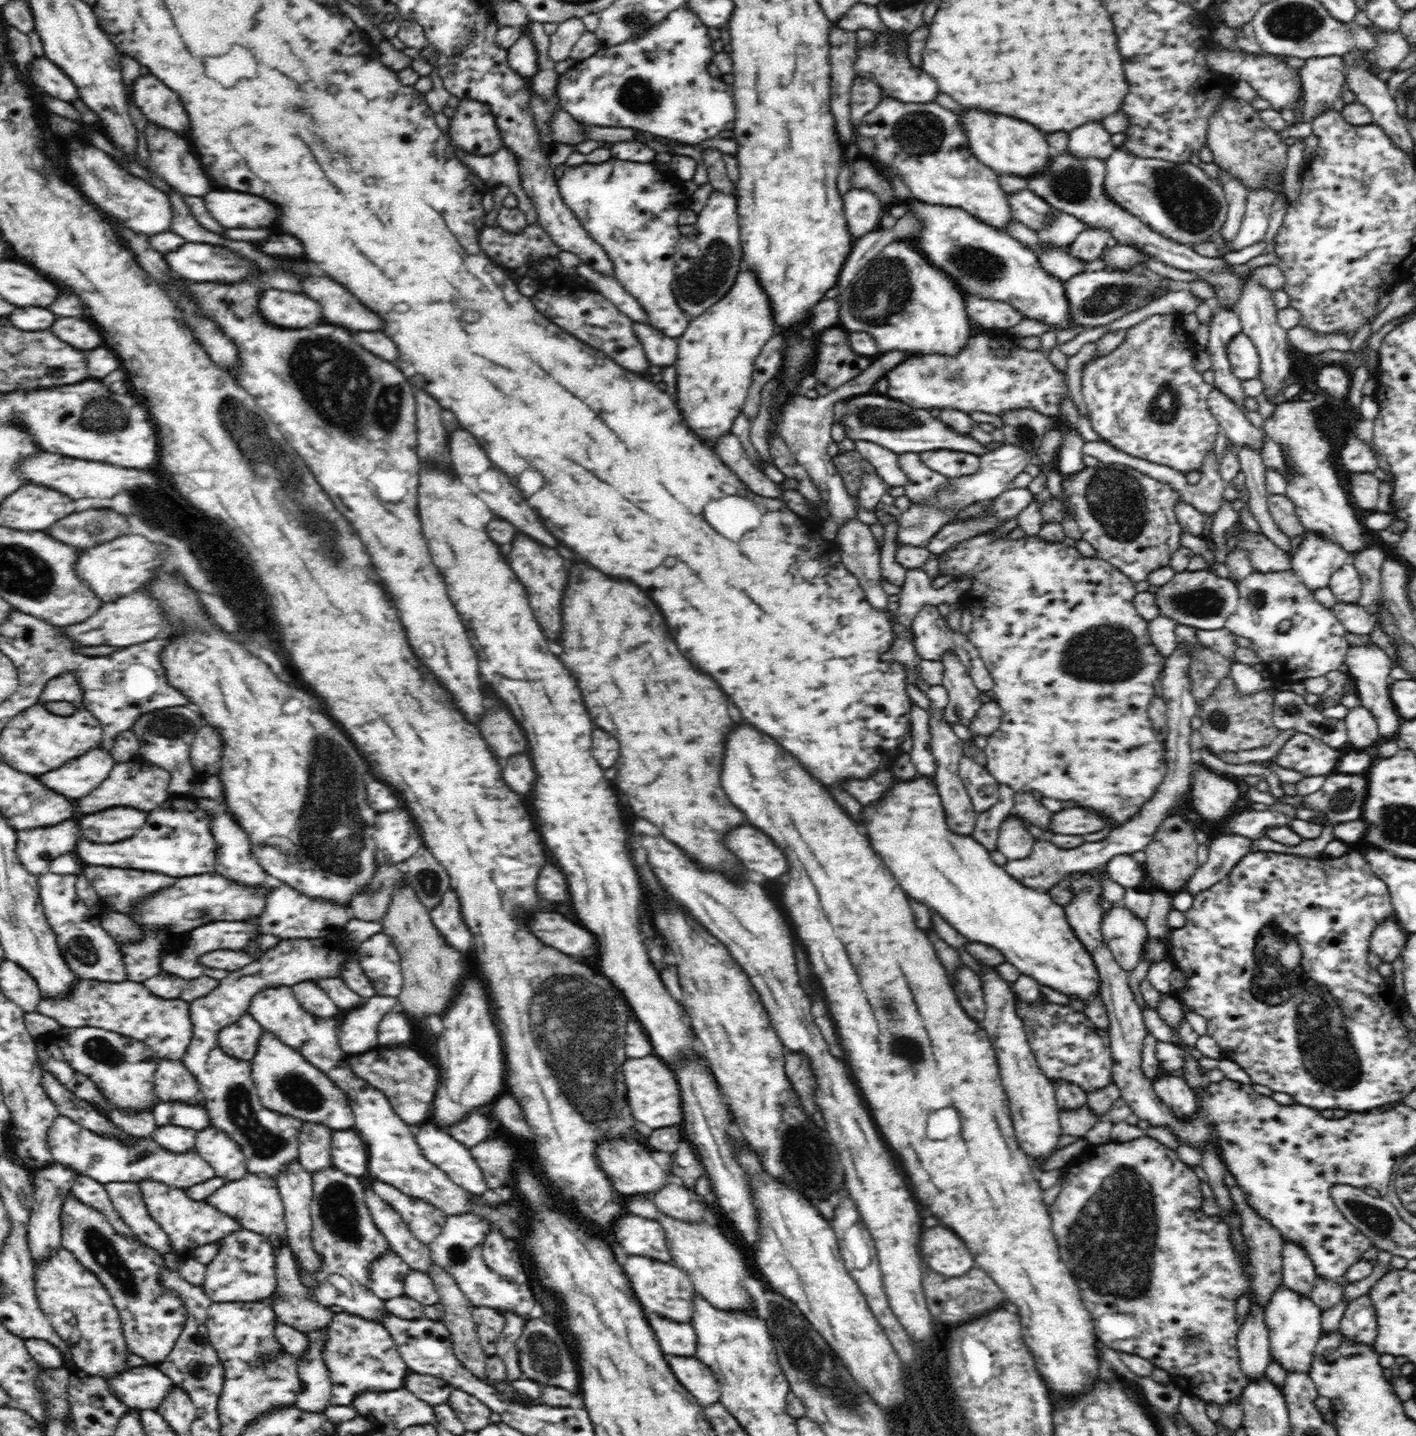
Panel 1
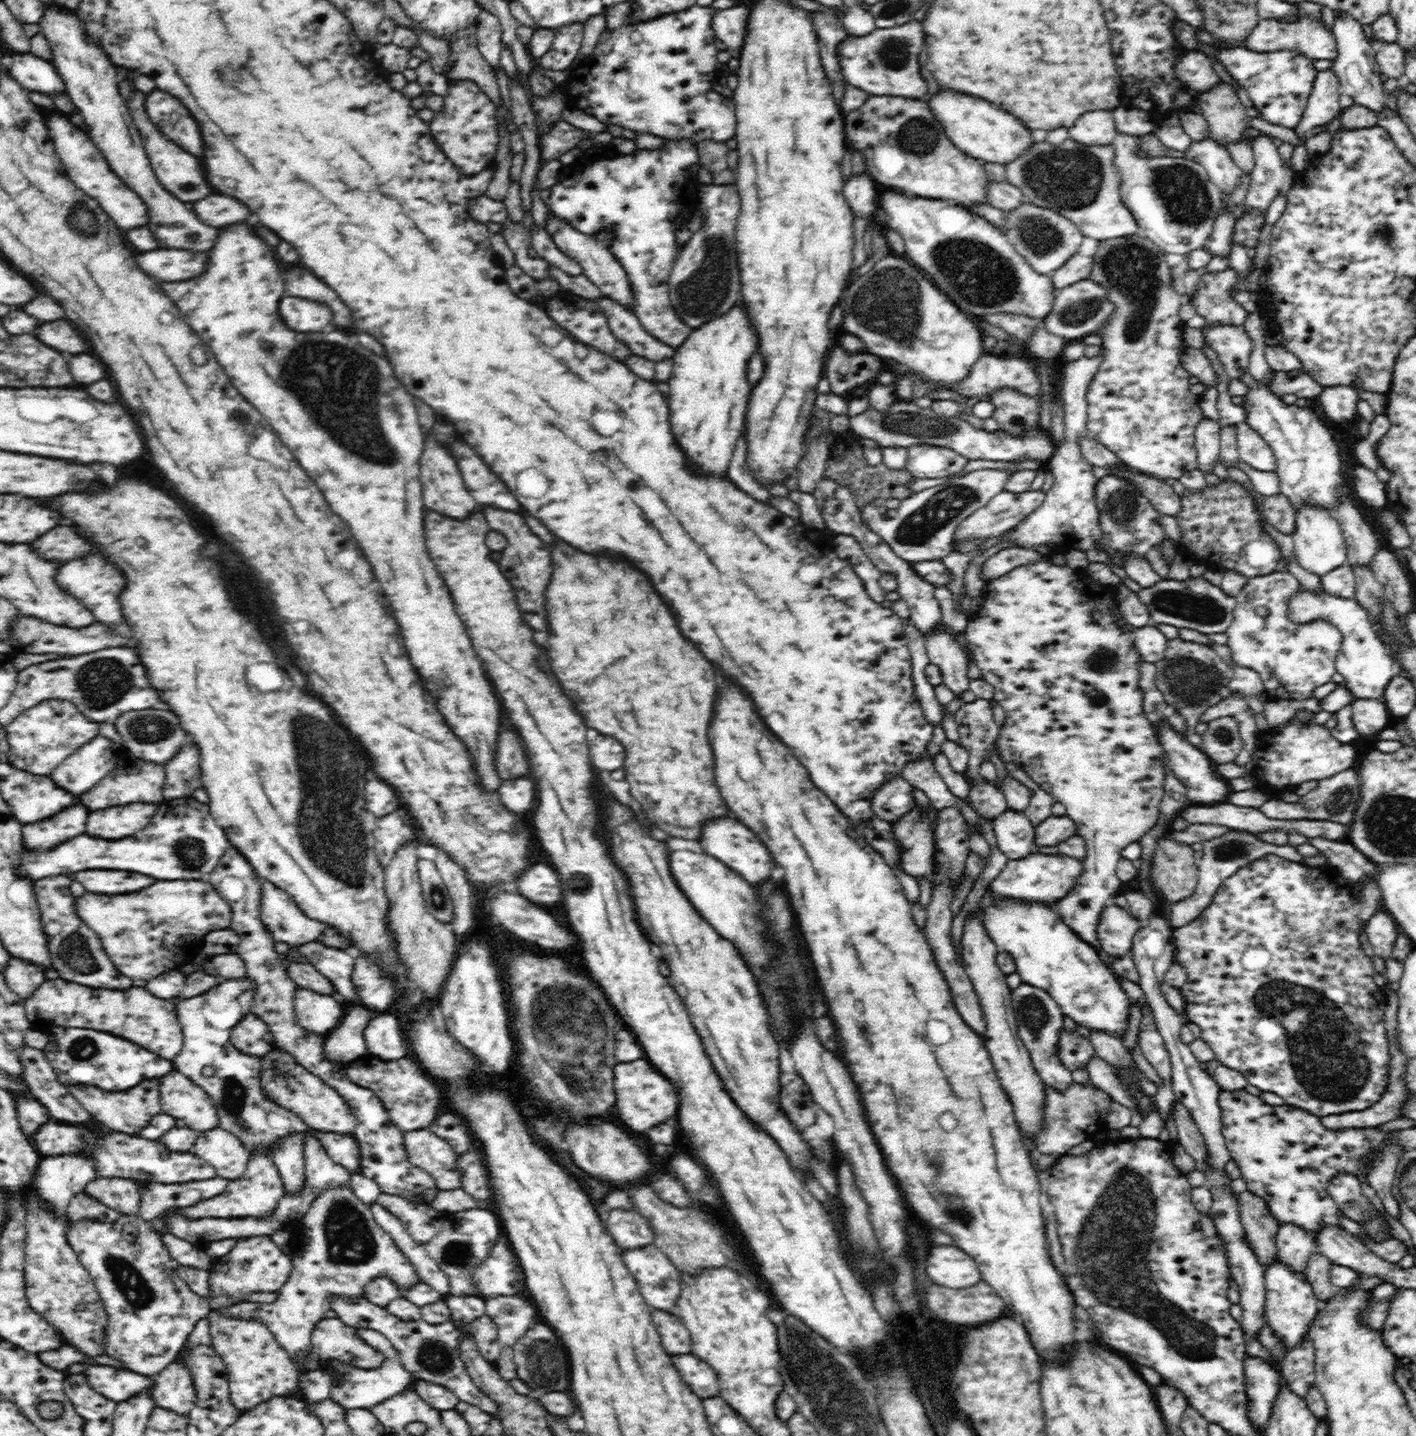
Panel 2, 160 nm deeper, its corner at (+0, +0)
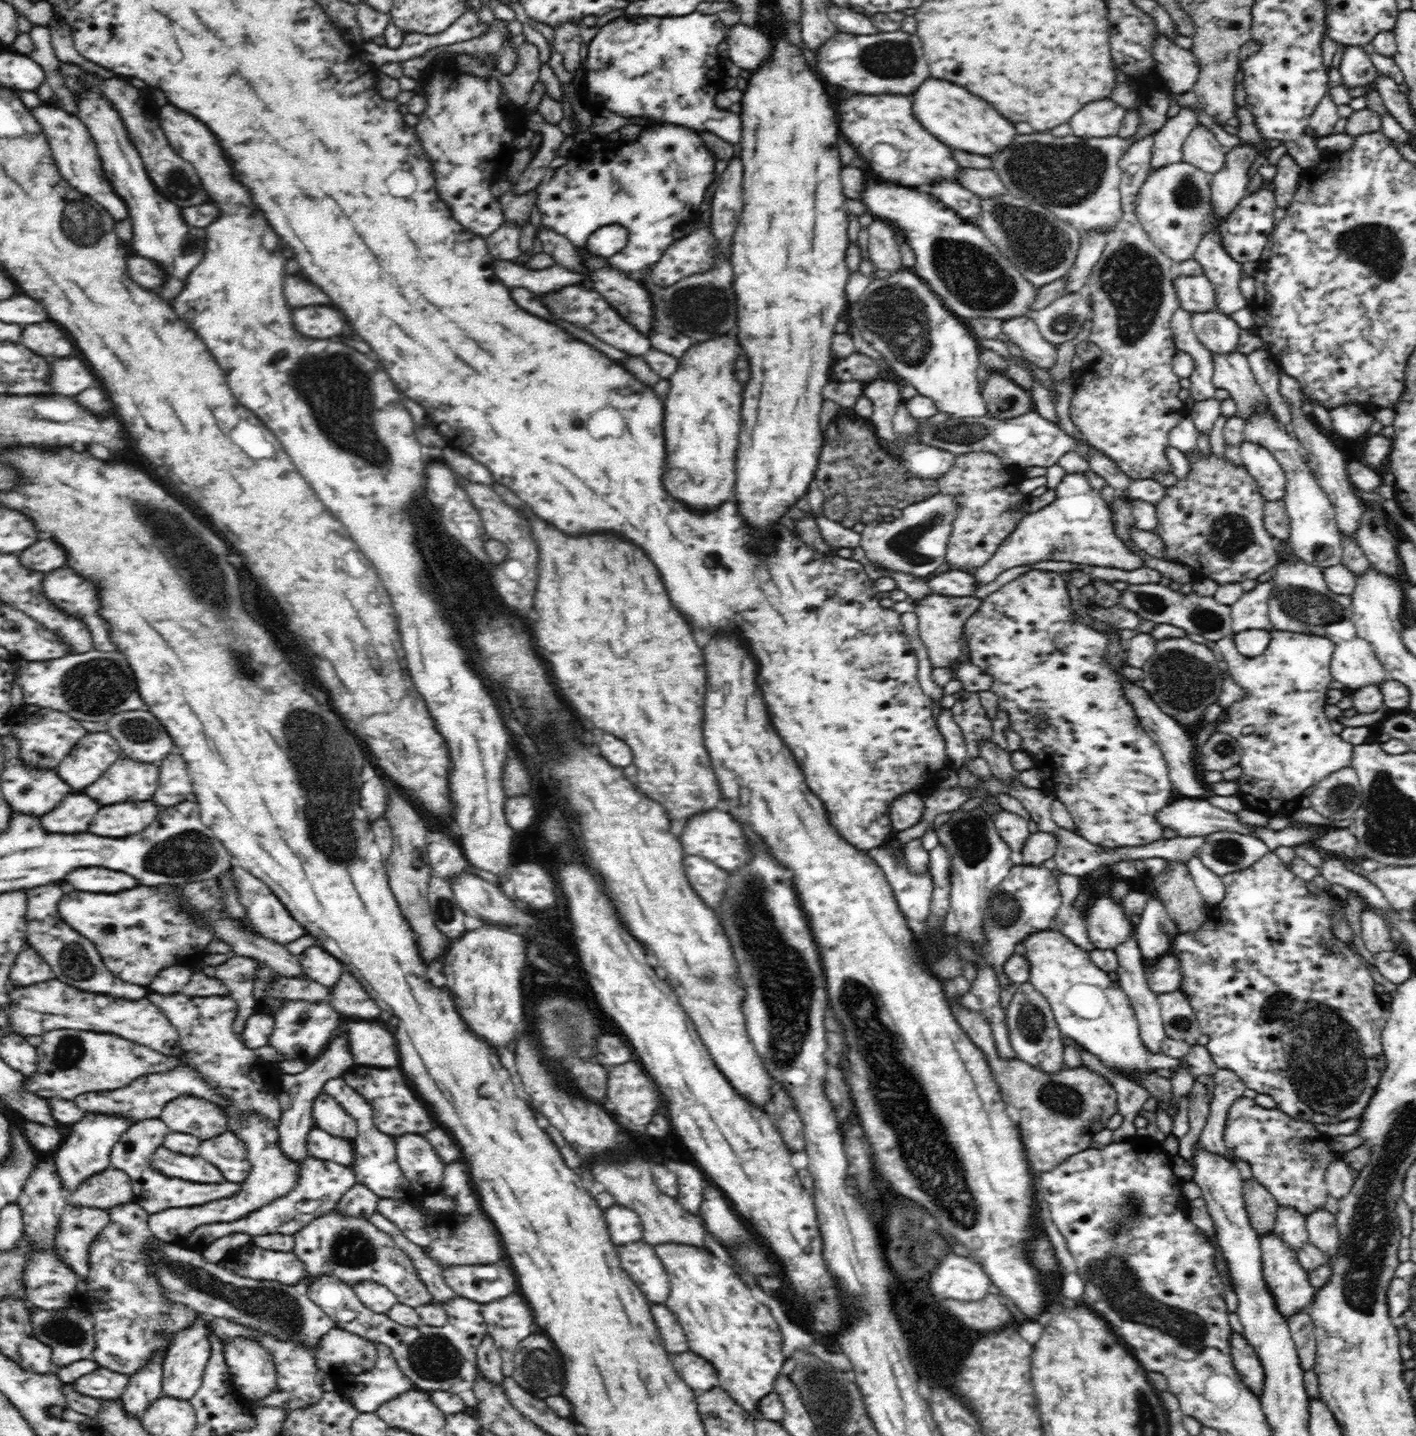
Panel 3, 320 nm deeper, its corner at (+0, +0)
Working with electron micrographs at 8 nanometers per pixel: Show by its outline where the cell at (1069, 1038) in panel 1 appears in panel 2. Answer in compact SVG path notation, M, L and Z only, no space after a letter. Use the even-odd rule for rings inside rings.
M1064 1028L1060 1030L1060 1040L1056 1046L1061 1062L1069 1068L1070 1072L1078 1068L1087 1069L1088 1064L1096 1055L1095 1048L1092 1043L1084 1037L1080 1037L1078 1033L1068 1033Z

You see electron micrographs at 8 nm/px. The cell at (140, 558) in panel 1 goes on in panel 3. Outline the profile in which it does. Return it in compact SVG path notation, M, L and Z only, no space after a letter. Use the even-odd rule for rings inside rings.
M60 568L60 570L54 570L54 572L50 572L50 574L44 576L42 594L44 594L54 606L58 606L60 610L64 610L66 614L70 614L70 616L74 616L74 618L78 618L78 620L82 620L82 622L84 622L84 618L86 618L86 626L88 626L88 630L90 630L90 634L92 634L92 640L94 640L94 650L100 650L100 652L116 650L116 646L114 646L114 644L110 642L110 638L108 638L110 628L108 628L106 620L102 620L102 618L98 616L98 606L100 606L100 602L98 602L98 588L96 588L92 582L80 578L80 576L74 574L74 570L70 570L70 568Z

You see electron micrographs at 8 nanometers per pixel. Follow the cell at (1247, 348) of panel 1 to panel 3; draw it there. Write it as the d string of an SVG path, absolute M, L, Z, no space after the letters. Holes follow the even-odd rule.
M1220 311L1191 313L1191 325L1200 342L1212 354L1228 354L1237 350L1240 327Z

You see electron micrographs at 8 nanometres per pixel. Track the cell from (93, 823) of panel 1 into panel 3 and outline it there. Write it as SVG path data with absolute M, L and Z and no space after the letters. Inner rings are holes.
M122 802L104 806L98 810L98 816L94 816L88 832L108 838L124 838L142 832L156 816L158 806L154 802Z

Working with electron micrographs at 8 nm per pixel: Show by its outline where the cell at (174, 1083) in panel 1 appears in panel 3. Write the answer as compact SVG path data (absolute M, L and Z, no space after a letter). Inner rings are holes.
M194 1096L170 1100L159 1118L167 1124L169 1132L192 1134L201 1141L229 1130L227 1115L219 1106Z

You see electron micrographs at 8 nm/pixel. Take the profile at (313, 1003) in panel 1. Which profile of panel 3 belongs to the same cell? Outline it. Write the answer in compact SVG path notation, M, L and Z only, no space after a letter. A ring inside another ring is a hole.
M328 1000L320 1003L308 1003L306 1001L291 1001L284 1003L274 1014L274 1030L269 1036L268 1046L272 1046L284 1059L300 1060L310 1064L316 1061L318 1054L328 1046L333 1036L340 1030L340 1020L344 1020L339 1012L336 1012Z

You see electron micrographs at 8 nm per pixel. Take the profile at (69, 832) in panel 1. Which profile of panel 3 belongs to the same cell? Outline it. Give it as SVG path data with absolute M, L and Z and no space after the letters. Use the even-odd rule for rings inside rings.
M70 794L52 812L43 814L40 822L46 832L60 832L60 834L86 832L96 810L98 804L90 796Z

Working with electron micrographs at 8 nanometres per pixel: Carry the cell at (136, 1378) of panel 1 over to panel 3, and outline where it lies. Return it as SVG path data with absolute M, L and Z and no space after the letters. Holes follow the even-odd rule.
M99 1366L94 1372L81 1376L71 1385L78 1394L91 1396L96 1399L104 1399L104 1401L114 1401L114 1399L120 1398L128 1383L128 1375Z

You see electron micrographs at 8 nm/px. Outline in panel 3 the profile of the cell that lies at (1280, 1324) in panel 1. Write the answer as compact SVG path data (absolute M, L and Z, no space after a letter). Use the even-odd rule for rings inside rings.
M1266 1233L1260 1235L1261 1257L1262 1257L1262 1274L1268 1291L1272 1293L1278 1311L1286 1317L1286 1320L1296 1314L1299 1310L1306 1310L1312 1302L1313 1295L1317 1291L1307 1279L1307 1272L1302 1268L1300 1261L1297 1259L1297 1252L1292 1251L1278 1235Z

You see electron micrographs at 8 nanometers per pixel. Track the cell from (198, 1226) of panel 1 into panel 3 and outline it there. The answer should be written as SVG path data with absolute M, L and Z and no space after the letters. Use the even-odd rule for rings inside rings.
M309 1157L302 1162L300 1174L300 1180L294 1186L294 1190L290 1190L282 1199L274 1200L271 1204L251 1212L248 1216L243 1216L236 1222L216 1222L216 1224L194 1228L194 1232L184 1236L182 1242L190 1249L202 1252L207 1245L212 1244L212 1241L232 1233L244 1233L251 1237L262 1236L262 1234L296 1234L318 1216L334 1210L343 1194L357 1183L352 1167L316 1157Z

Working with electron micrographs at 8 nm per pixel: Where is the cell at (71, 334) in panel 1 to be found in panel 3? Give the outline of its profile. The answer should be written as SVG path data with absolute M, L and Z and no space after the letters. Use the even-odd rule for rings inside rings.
M50 322L30 324L22 330L22 344L38 356L58 356L64 358L74 352L74 344L66 338L58 326Z

